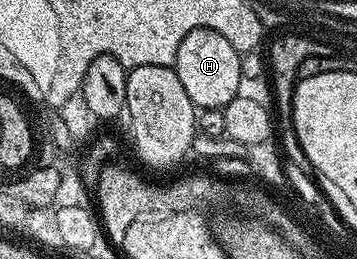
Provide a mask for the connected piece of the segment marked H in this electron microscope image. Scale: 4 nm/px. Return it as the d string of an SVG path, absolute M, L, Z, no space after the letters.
M197 29L188 31L180 42L180 51L176 51L174 70L180 75L180 84L188 91L188 99L199 110L225 109L227 103L239 96L244 82L241 75L241 57L224 35L214 29Z

